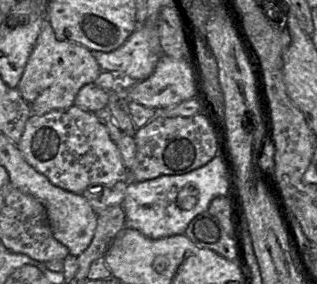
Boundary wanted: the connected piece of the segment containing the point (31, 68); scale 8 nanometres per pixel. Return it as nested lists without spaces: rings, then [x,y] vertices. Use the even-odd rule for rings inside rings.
[[[45,19],[17,89],[32,110],[32,115],[44,115],[72,107],[79,90],[86,84],[94,83],[100,73],[101,69],[89,49],[58,40],[50,22]]]

